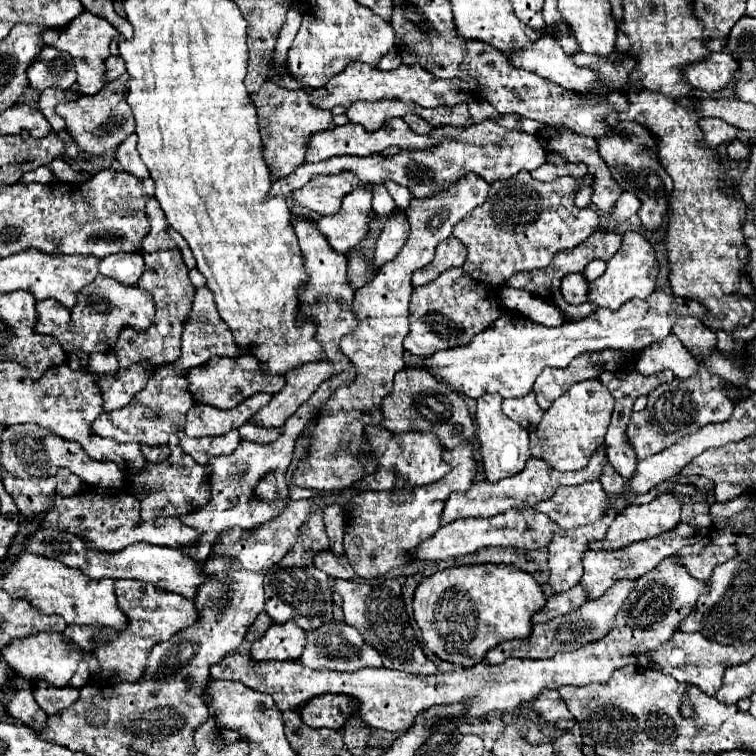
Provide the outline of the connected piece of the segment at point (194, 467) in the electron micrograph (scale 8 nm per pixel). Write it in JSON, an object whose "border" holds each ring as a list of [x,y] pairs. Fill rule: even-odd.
{"border":[[[171,433],[169,437],[169,448],[170,455],[167,457],[167,461],[149,463],[145,471],[131,477],[131,487],[135,493],[143,491],[145,485],[149,487],[149,495],[141,499],[141,515],[145,521],[155,519],[155,517],[177,515],[183,511],[191,511],[195,507],[203,507],[211,495],[205,469],[201,465],[197,465],[190,455],[183,455],[180,458],[185,452],[179,445],[179,438],[176,433]],[[177,457],[179,457],[179,461],[181,459],[181,463],[177,463]]]}

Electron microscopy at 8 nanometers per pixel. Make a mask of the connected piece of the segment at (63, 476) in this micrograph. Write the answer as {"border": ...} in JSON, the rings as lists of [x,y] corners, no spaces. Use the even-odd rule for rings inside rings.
{"border":[[[59,469],[57,471],[57,479],[59,479],[57,489],[59,489],[61,497],[71,497],[71,495],[81,491],[81,479],[77,475],[69,473],[67,469]]]}

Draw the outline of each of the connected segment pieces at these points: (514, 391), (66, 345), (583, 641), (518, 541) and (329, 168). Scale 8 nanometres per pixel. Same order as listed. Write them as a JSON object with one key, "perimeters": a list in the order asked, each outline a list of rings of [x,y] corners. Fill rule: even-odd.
{"perimeters":[[[[655,291],[647,299],[627,301],[619,309],[597,309],[581,321],[569,321],[561,327],[543,327],[527,317],[517,317],[517,323],[505,313],[495,325],[479,335],[467,347],[455,347],[425,357],[429,373],[437,373],[441,381],[453,385],[467,397],[483,397],[485,393],[499,393],[501,397],[523,397],[531,391],[537,375],[549,367],[567,367],[573,357],[583,353],[599,353],[605,349],[619,349],[627,353],[643,353],[647,345],[669,335],[673,323],[683,315],[703,317],[705,309],[697,301],[685,301],[675,295]]],[[[97,275],[89,285],[85,285],[79,291],[77,303],[67,309],[65,305],[59,305],[59,301],[39,301],[37,303],[39,321],[35,331],[55,337],[61,347],[67,353],[73,351],[111,351],[115,347],[115,341],[119,339],[121,329],[133,327],[135,331],[145,331],[151,327],[151,321],[155,317],[155,303],[153,297],[139,289],[137,285],[123,285],[111,277]]],[[[619,581],[615,583],[603,597],[599,599],[591,599],[585,605],[581,605],[577,611],[561,615],[551,619],[547,625],[535,625],[531,639],[513,639],[513,641],[505,641],[499,643],[495,649],[491,649],[485,655],[485,663],[501,663],[509,657],[521,657],[521,659],[543,659],[543,657],[553,657],[559,651],[575,651],[581,645],[587,645],[591,641],[599,641],[603,639],[603,635],[607,635],[611,631],[611,627],[615,625],[615,613],[623,607],[623,601],[629,597],[631,589],[635,589],[637,581]]],[[[509,509],[507,513],[489,517],[489,519],[459,519],[451,525],[439,527],[439,531],[423,541],[419,549],[415,551],[415,557],[421,561],[439,561],[439,559],[451,559],[461,557],[467,553],[475,553],[481,547],[501,545],[501,547],[519,547],[527,551],[543,549],[551,543],[551,537],[555,535],[557,525],[543,513],[531,511],[531,509]]],[[[483,121],[479,125],[471,125],[465,129],[457,129],[451,125],[437,127],[431,131],[431,137],[437,141],[435,147],[423,149],[423,151],[401,151],[395,157],[383,157],[383,155],[371,155],[371,157],[333,157],[321,163],[305,163],[299,169],[295,169],[291,175],[277,179],[271,187],[271,195],[283,195],[287,197],[295,189],[303,187],[311,177],[315,175],[329,175],[329,173],[341,173],[351,171],[355,173],[363,183],[383,183],[385,179],[393,179],[395,183],[407,187],[415,199],[425,199],[435,193],[441,193],[443,189],[451,187],[457,179],[465,177],[467,173],[475,173],[487,183],[509,179],[511,175],[519,171],[533,171],[539,165],[547,161],[547,153],[539,145],[535,135],[517,131],[517,129],[503,129],[495,121]]]]}

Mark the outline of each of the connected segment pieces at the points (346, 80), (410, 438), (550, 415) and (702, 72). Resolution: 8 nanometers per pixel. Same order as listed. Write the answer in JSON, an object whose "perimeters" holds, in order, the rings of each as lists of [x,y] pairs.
{"perimeters":[[[[353,61],[351,65],[347,65],[347,69],[343,73],[331,77],[331,81],[327,81],[327,85],[313,89],[311,105],[315,105],[317,109],[333,109],[337,105],[349,107],[355,101],[399,99],[399,101],[413,101],[421,107],[441,107],[443,103],[445,105],[457,105],[461,101],[467,101],[469,97],[471,97],[471,87],[465,81],[461,81],[461,79],[437,79],[429,71],[425,71],[423,67],[399,65],[393,71],[379,71],[377,67],[371,67],[367,63]]],[[[367,427],[365,429],[367,441],[375,453],[375,459],[379,461],[379,471],[373,475],[367,475],[359,481],[361,491],[385,491],[385,489],[411,489],[421,487],[439,481],[451,471],[451,465],[441,459],[443,445],[439,439],[433,437],[433,433],[387,433],[383,427]]],[[[597,379],[575,383],[551,405],[551,409],[543,415],[539,427],[531,433],[533,457],[547,461],[557,471],[583,469],[589,463],[591,455],[603,445],[611,413],[613,397],[605,385],[601,385]]],[[[727,51],[711,53],[707,61],[687,65],[683,69],[683,77],[695,89],[715,93],[723,91],[731,83],[731,77],[735,77],[735,67],[739,67],[739,61],[735,61],[735,57],[731,57]]]]}

